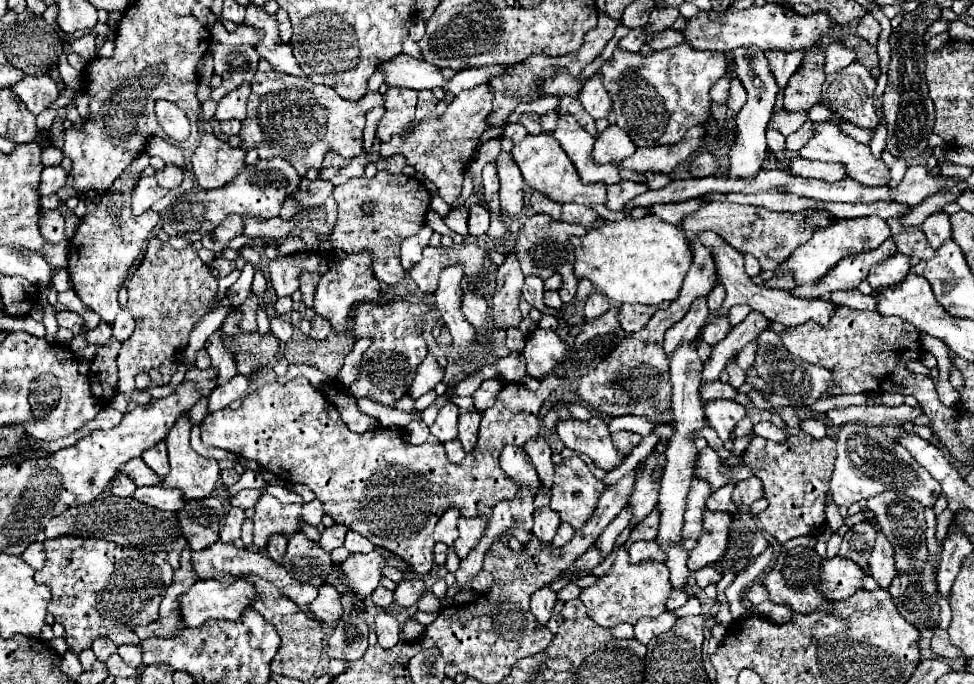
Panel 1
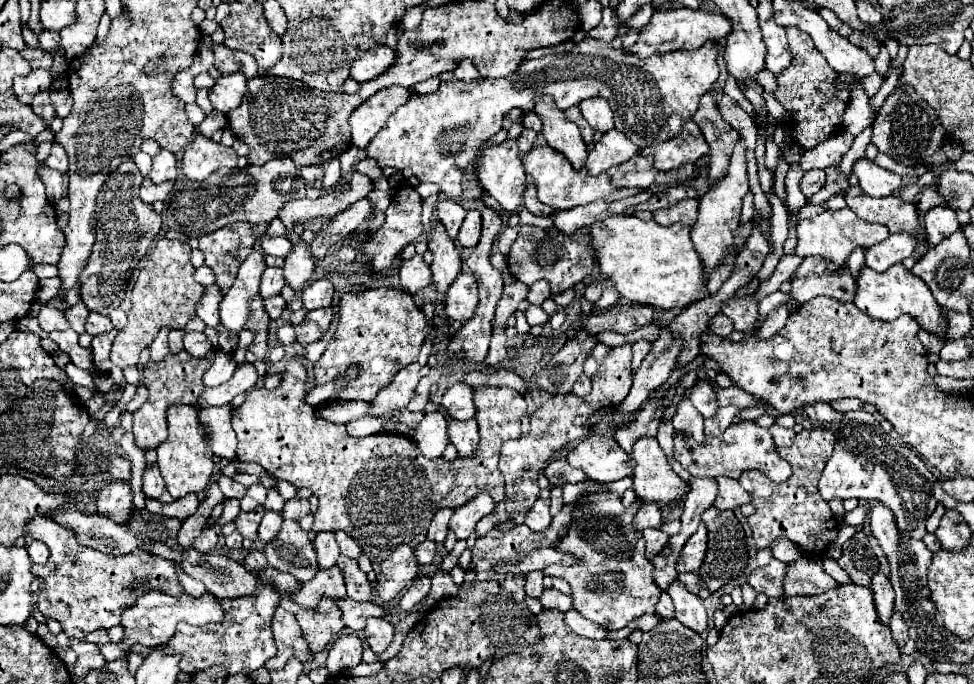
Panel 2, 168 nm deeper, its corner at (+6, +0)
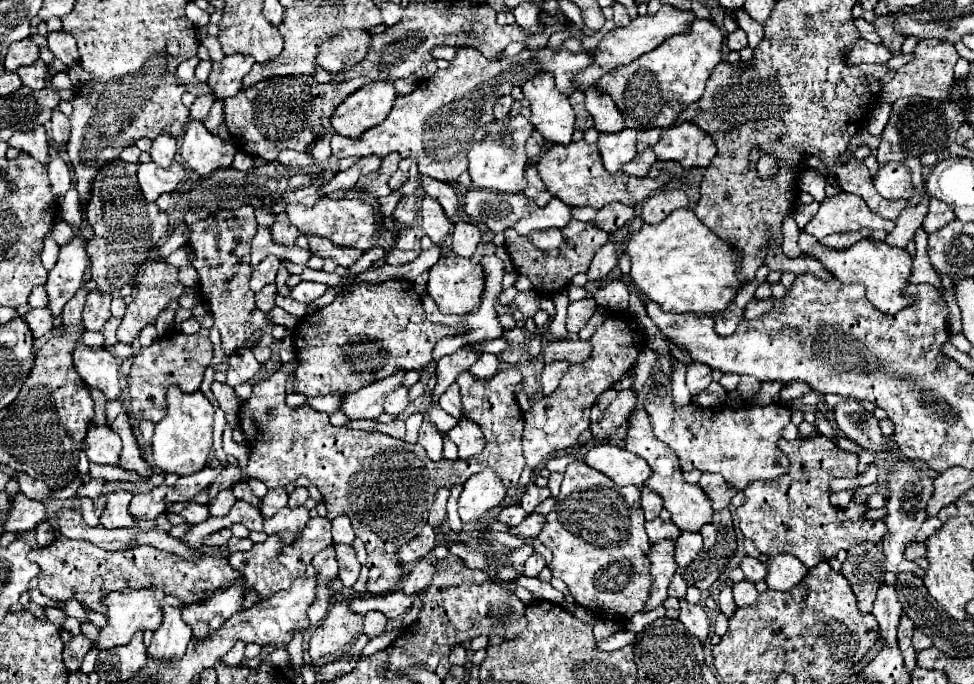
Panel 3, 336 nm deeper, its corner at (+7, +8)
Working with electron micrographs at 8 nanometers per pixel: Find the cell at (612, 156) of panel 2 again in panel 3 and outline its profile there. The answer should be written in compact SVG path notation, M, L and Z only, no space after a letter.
M624 128L620 132L600 132L596 144L604 168L610 174L618 172L622 164L634 160L636 156L636 130Z

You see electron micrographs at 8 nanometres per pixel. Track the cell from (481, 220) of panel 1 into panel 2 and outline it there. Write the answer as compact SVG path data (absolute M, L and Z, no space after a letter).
M469 210L461 224L457 240L463 248L475 248L479 242L479 234L481 234L481 214L477 210Z

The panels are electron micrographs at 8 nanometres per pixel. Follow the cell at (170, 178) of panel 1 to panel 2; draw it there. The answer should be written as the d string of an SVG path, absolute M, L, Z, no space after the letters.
M161 150L155 158L153 158L153 166L149 172L149 178L153 182L165 182L165 180L175 180L177 178L177 158L173 152L169 150Z

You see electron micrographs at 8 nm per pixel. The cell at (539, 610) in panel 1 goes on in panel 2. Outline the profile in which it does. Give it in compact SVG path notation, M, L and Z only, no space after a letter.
M539 570L537 572L529 572L525 576L525 592L531 598L539 598L541 596L541 592L543 592L543 574Z

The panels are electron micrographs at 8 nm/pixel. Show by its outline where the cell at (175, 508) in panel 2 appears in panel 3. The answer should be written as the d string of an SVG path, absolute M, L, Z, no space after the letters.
M170 502L170 504L166 504L166 512L180 514L190 524L200 524L210 516L208 506L206 504L196 504L196 502Z

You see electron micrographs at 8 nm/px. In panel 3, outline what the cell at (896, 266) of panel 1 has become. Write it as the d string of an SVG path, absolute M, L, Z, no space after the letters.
M924 190L914 192L906 210L898 216L896 228L886 236L886 244L894 248L906 248L906 244L914 238L914 232L920 228L924 216L928 212L928 196Z

